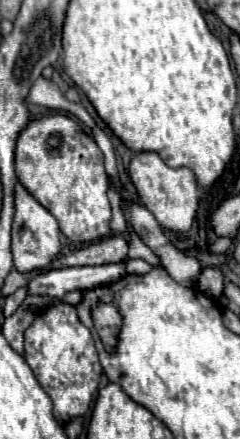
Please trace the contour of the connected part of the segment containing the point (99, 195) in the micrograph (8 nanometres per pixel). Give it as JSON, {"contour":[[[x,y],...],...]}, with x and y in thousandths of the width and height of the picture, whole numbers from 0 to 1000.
{"contour":[[[267,260],[133,273],[67,328],[75,415],[242,501],[258,533],[300,551],[392,551],[467,538],[467,474],[442,446],[433,355],[392,314]]]}

